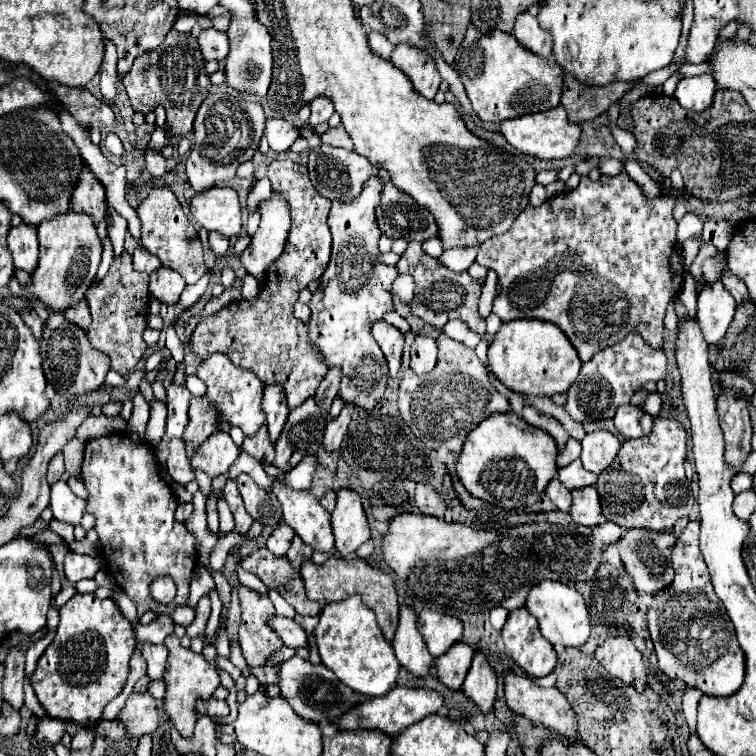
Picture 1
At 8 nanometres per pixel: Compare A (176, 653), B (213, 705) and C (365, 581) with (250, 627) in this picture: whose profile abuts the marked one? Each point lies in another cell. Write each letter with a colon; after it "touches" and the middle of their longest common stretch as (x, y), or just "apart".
A: apart
B: apart
C: apart

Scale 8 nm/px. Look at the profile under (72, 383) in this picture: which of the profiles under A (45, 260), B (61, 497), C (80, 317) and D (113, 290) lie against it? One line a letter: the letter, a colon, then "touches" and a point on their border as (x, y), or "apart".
A: touches (56, 313)
B: apart
C: touches (73, 323)
D: touches (97, 349)

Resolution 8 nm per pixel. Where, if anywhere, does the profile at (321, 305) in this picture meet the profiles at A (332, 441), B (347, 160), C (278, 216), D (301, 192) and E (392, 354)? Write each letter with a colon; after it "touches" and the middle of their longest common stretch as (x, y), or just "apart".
A: touches (352, 405)
B: touches (357, 195)
C: apart
D: touches (331, 240)
E: touches (378, 345)

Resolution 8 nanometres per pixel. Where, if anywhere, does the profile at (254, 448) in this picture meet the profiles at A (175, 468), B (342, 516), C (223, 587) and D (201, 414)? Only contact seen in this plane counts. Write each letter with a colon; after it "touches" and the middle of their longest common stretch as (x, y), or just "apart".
A: apart
B: apart
C: apart
D: apart

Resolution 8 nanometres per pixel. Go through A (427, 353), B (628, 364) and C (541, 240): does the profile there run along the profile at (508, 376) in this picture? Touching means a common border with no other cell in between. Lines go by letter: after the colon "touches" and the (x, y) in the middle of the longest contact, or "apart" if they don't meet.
A: apart
B: touches (575, 379)
C: touches (557, 326)

